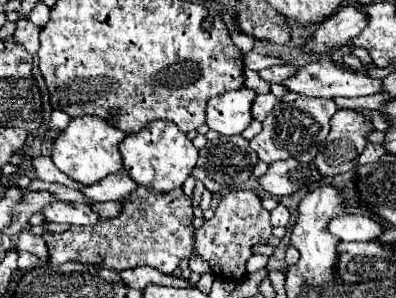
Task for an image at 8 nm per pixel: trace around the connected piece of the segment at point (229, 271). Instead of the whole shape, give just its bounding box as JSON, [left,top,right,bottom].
[195,191,271,279]

